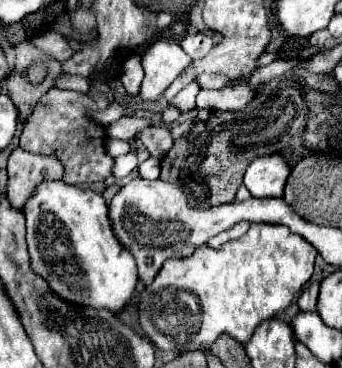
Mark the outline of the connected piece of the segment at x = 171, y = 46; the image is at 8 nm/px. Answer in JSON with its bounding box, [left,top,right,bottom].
[140,39,190,99]

